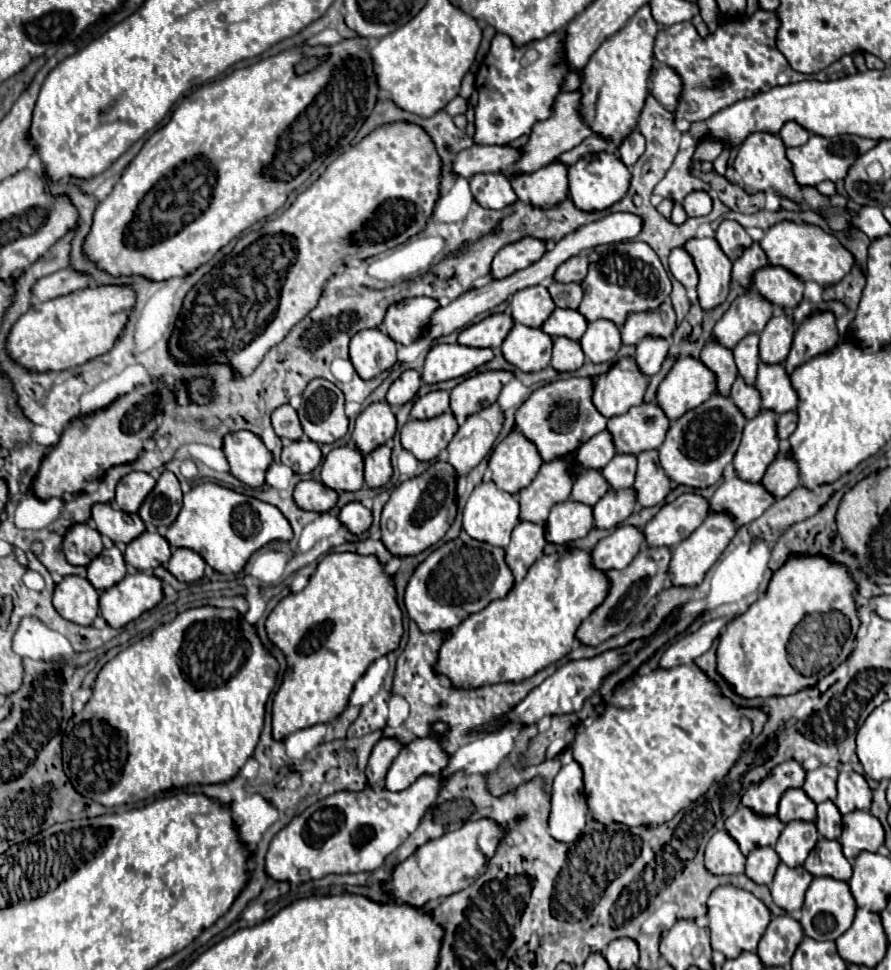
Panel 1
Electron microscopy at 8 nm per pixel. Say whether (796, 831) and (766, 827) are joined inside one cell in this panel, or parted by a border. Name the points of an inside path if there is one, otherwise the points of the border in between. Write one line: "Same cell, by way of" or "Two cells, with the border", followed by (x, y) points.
Two cells, with the border (774, 847), (776, 845), (776, 842), (778, 841), (778, 838), (780, 837), (780, 834), (782, 833), (782, 830), (784, 830), (785, 825)

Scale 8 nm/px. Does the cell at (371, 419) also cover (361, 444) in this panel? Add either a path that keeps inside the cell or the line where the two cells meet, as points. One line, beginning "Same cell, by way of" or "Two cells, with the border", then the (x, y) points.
Same cell, by way of (368, 429)

